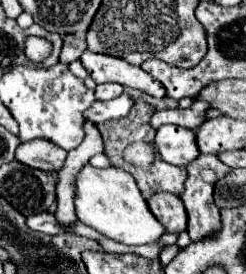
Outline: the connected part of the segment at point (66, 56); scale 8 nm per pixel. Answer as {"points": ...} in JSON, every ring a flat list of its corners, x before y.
{"points":[[63,35,63,51,61,51,61,61,71,63,77,61,79,55,87,49,87,43,83,37,77,35]]}

